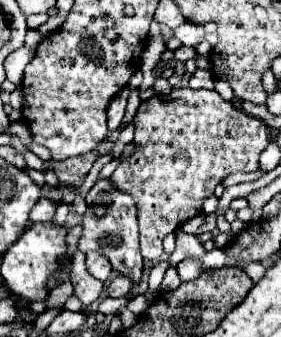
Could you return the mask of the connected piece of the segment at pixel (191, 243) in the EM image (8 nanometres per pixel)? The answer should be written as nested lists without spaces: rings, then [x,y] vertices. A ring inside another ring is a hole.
[[[177,231],[177,247],[175,247],[173,255],[169,257],[171,265],[177,265],[177,263],[181,263],[181,261],[187,259],[187,257],[200,258],[205,255],[207,255],[207,251],[205,247],[197,241],[195,235],[187,235],[187,233],[183,233],[183,231]]]

